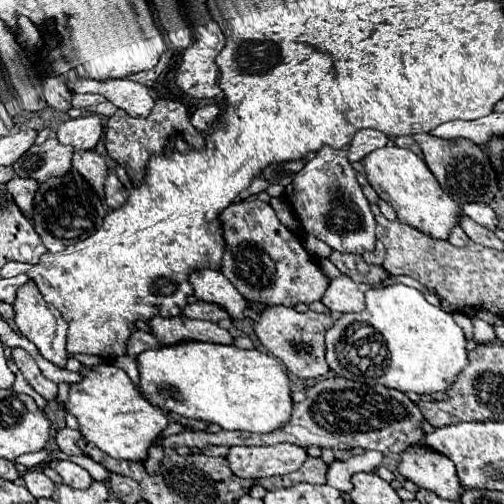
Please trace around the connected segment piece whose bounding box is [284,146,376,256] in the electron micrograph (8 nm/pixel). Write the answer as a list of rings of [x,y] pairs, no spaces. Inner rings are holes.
[[[324,146],[316,152],[312,160],[306,162],[306,166],[298,174],[295,174],[294,180],[287,187],[284,195],[308,234],[314,234],[338,252],[350,252],[360,256],[362,252],[374,250],[376,220],[370,212],[368,200],[362,194],[362,188],[356,180],[356,172],[350,166],[344,150]],[[334,200],[340,200],[342,208],[346,208],[346,220],[342,220],[338,228],[334,228],[334,216],[330,216],[330,212],[334,212]]]

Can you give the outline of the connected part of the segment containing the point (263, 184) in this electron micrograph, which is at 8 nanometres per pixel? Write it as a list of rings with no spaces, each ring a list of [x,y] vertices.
[[[256,178],[256,180],[250,184],[250,188],[246,188],[244,192],[238,194],[236,200],[246,200],[246,198],[250,198],[250,196],[254,196],[254,194],[260,194],[260,192],[266,190],[266,188],[268,188],[268,182],[266,182],[264,178]]]

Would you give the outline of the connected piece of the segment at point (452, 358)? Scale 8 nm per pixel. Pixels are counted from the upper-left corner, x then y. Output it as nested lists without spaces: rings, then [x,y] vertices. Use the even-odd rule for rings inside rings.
[[[392,284],[366,292],[366,310],[342,314],[326,332],[326,362],[338,376],[362,384],[382,384],[400,392],[446,392],[468,364],[466,338],[452,314],[424,300],[422,292]]]

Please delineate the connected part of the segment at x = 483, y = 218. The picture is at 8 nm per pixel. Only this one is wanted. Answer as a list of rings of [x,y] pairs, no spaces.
[[[484,202],[464,204],[464,206],[462,206],[462,210],[464,210],[464,214],[466,214],[468,218],[472,218],[474,222],[478,222],[478,224],[482,224],[482,226],[490,228],[490,230],[496,230],[498,220],[496,220],[494,210],[492,210],[488,204],[484,204]]]

